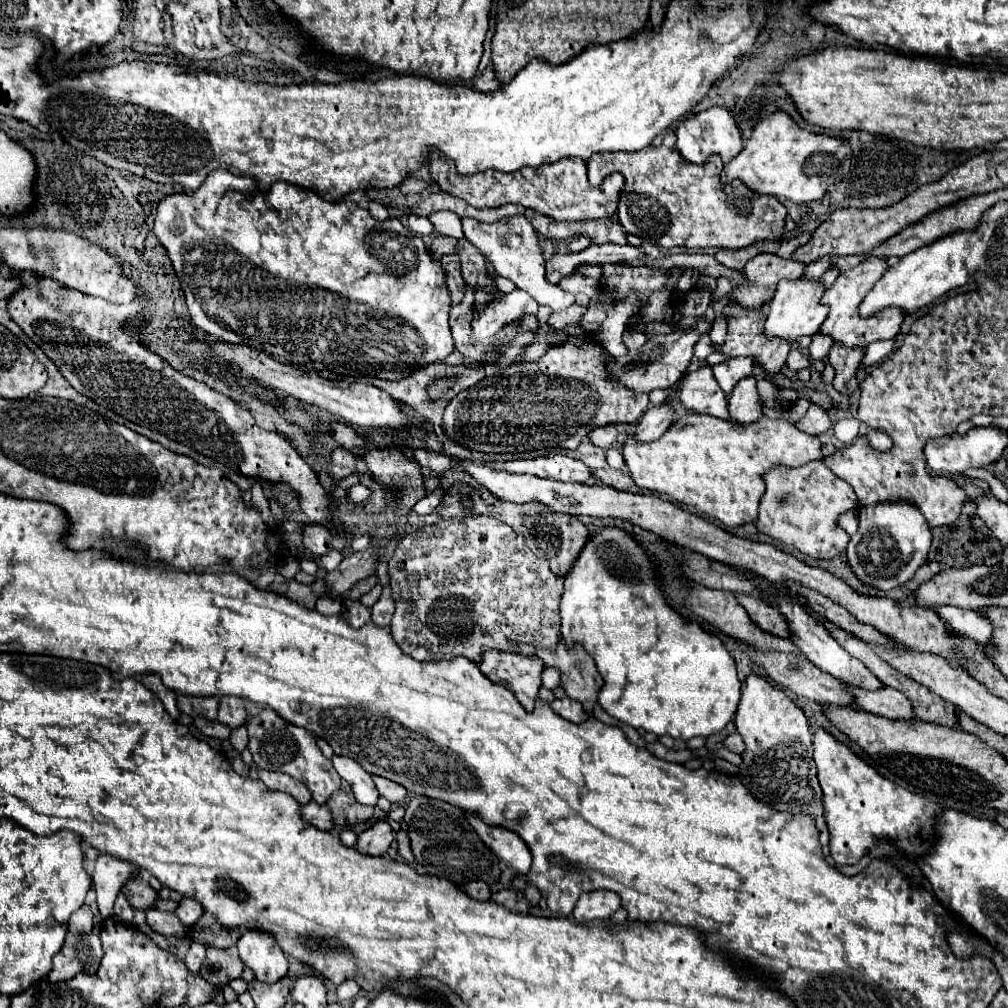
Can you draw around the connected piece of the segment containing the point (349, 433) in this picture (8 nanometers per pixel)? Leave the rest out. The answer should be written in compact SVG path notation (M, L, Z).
M336 425L334 427L334 437L338 443L346 445L346 447L354 447L354 445L360 445L364 443L362 437L358 437L350 427L344 427L344 425Z

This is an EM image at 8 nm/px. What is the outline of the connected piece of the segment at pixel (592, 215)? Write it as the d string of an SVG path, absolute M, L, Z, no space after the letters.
M438 153L430 155L430 177L440 185L442 191L468 201L474 207L500 207L506 203L520 203L532 207L542 215L562 221L598 219L610 217L618 207L618 195L624 185L622 173L608 175L602 185L592 187L586 177L584 159L562 159L562 163L550 163L550 167L526 167L526 171L511 173L501 171L478 172L478 175L458 175L450 159L438 159Z

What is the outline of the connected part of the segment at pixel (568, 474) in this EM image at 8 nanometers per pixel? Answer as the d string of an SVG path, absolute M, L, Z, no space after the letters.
M548 453L538 459L522 459L522 461L506 461L506 463L494 463L494 469L508 471L508 473L530 473L544 479L554 481L576 481L586 483L590 479L588 467L564 453Z

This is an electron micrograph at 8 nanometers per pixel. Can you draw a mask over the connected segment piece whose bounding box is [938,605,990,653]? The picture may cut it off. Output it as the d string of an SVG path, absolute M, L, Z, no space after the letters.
M950 605L938 607L938 615L958 631L958 635L966 635L966 639L974 639L978 647L986 653L986 639L990 639L990 619L978 615L978 611L958 609Z

